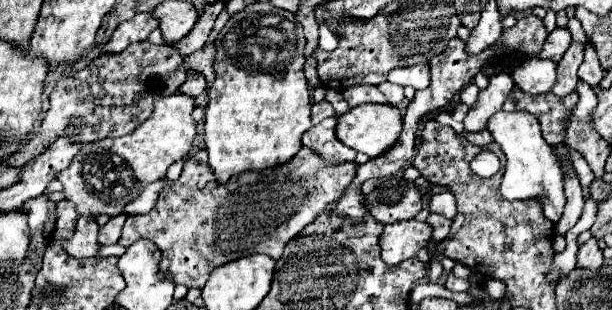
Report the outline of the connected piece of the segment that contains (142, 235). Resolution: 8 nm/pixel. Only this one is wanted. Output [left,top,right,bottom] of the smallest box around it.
[118,145,358,289]

